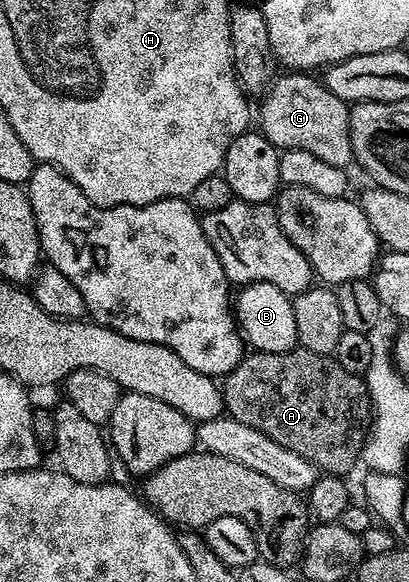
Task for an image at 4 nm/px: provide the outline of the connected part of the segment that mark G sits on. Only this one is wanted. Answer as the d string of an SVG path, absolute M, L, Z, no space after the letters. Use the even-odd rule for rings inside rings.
M289 71L284 75L286 77L278 76L269 86L269 92L264 94L260 132L278 150L311 151L311 155L323 159L323 163L345 169L348 161L354 160L349 134L350 106L343 99L331 95L329 88L308 72Z

